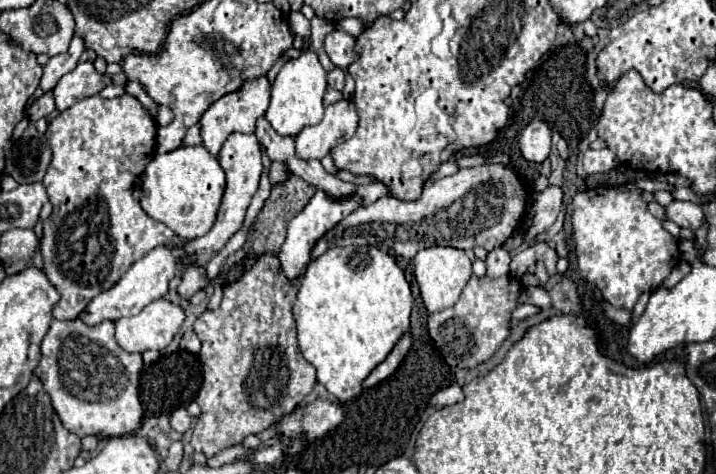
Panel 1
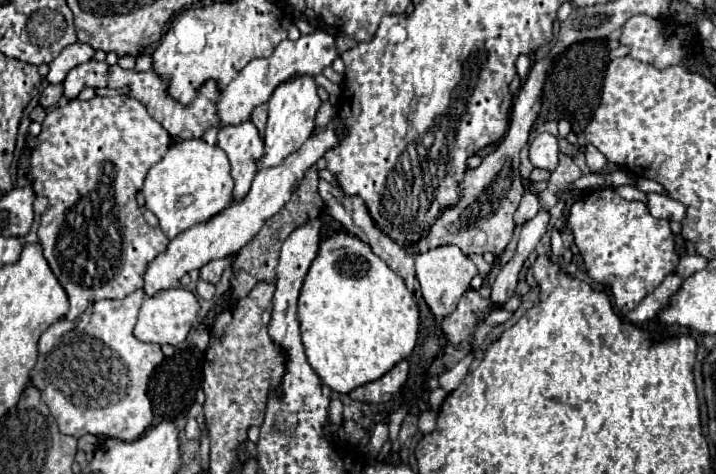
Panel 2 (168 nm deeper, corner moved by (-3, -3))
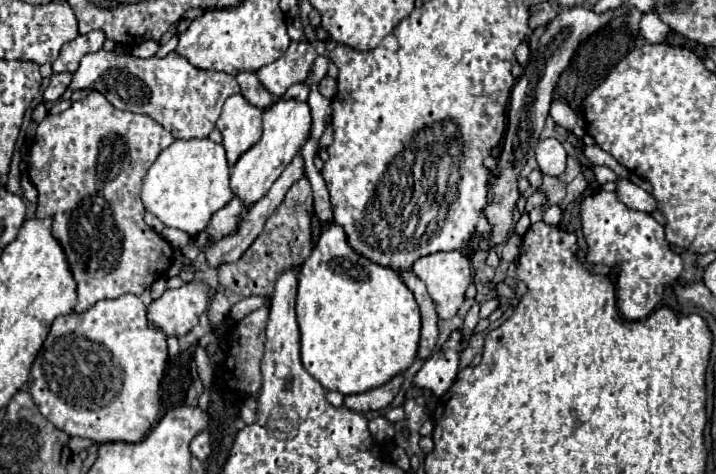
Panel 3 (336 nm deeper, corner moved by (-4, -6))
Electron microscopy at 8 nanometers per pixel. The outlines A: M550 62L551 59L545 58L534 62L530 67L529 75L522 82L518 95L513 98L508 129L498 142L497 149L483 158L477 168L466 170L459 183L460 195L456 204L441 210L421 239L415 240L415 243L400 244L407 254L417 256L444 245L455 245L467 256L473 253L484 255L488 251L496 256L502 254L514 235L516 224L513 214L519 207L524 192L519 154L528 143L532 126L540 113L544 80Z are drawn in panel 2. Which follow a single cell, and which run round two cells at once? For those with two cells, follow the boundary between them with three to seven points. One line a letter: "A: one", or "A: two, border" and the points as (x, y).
A: one

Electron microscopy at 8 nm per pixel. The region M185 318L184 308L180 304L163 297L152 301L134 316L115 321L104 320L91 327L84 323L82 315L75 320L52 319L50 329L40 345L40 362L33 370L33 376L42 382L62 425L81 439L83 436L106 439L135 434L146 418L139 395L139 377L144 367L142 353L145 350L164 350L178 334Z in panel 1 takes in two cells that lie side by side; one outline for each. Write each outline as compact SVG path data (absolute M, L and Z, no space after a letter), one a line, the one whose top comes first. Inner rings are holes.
M164 297L159 298L152 301L136 315L115 320L115 338L117 344L125 352L162 351L174 340L174 336L178 334L185 318L184 308L180 304L170 302Z
M82 315L75 320L52 319L48 333L40 345L41 357L38 366L33 370L44 391L51 400L52 407L62 425L70 432L83 436L121 437L135 434L146 418L139 395L139 377L143 369L141 352L125 352L115 338L115 321L104 320L103 323L89 327Z

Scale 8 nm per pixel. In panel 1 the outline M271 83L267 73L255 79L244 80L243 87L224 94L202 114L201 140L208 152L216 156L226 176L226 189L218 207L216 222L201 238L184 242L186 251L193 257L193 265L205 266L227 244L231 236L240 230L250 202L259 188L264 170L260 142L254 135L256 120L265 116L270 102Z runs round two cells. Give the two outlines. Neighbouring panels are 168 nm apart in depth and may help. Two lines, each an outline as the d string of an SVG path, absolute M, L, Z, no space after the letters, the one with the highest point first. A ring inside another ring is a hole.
M267 73L255 79L244 80L243 87L235 92L224 94L216 103L208 107L202 114L199 124L201 124L201 140L208 152L212 156L218 157L222 143L233 132L252 134L256 130L256 120L260 116L265 116L270 102L271 83Z
M233 132L230 134L226 141L222 143L222 148L220 148L217 158L225 172L226 189L220 207L218 207L216 222L212 225L212 229L201 238L184 242L186 251L193 257L193 265L206 267L212 256L215 256L227 244L231 236L240 230L248 206L259 188L259 182L264 170L261 145L254 133Z

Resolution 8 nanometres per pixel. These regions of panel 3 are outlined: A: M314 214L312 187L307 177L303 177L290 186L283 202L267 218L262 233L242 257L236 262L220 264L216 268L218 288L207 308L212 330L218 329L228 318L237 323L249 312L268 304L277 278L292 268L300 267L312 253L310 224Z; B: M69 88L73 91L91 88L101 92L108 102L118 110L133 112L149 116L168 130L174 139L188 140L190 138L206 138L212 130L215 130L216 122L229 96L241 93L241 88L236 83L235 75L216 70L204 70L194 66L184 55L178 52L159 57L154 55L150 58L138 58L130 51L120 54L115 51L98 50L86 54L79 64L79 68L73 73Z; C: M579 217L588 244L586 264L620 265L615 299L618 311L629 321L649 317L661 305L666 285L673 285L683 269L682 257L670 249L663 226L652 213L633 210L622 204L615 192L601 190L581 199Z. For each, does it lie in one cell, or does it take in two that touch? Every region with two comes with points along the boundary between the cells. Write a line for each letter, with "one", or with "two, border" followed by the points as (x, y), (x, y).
A: two, border (268, 299), (262, 295), (244, 297), (231, 308), (228, 317)
B: one
C: one

